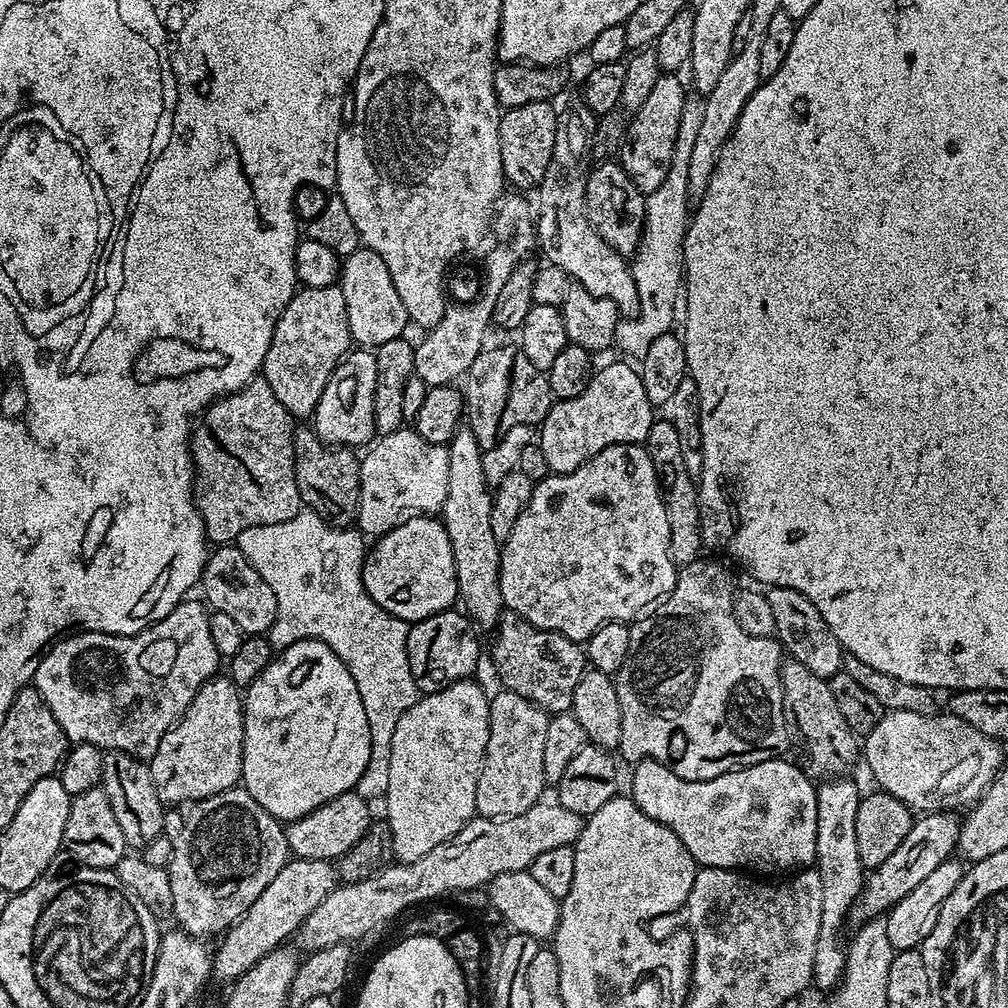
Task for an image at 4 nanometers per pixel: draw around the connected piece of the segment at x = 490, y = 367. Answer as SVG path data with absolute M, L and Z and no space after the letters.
M485 347L474 358L470 370L466 373L468 385L463 385L464 402L466 405L466 427L474 434L481 450L492 448L500 441L504 433L512 427L506 424L506 408L512 396L512 382L514 382L514 366L520 352L519 347L491 348Z

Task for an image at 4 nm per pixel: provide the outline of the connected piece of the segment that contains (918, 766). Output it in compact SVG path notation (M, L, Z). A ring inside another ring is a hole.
M888 710L885 711L883 718L875 726L874 730L870 730L868 735L865 735L862 740L862 760L868 763L868 768L872 771L872 776L876 779L875 787L881 792L888 792L894 798L898 798L903 804L907 804L909 808L913 810L936 810L941 807L940 804L943 800L948 800L951 796L968 796L971 792L975 794L983 793L984 789L1000 775L1002 771L1002 765L1000 763L1004 760L1004 752L1002 749L1001 741L995 736L988 736L987 733L971 725L970 722L966 722L962 718L951 714L937 714L934 716L923 716L922 714L914 714L913 712L907 712L906 710Z

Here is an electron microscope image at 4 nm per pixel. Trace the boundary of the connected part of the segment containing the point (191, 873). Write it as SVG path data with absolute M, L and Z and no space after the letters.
M242 786L201 800L192 810L172 836L172 861L167 867L174 894L171 915L190 936L219 937L254 906L258 894L288 863L286 828Z

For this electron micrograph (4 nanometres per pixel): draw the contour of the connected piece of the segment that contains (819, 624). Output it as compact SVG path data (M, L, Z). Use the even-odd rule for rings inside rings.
M769 587L766 595L770 602L770 610L774 614L775 639L780 641L783 651L789 657L802 662L802 666L806 666L806 670L814 670L814 674L825 678L835 675L845 667L844 647L838 642L834 630L830 630L826 618L822 618L822 614L818 614L818 610L814 606L814 602L810 602L810 598L798 594L798 590L789 588Z

